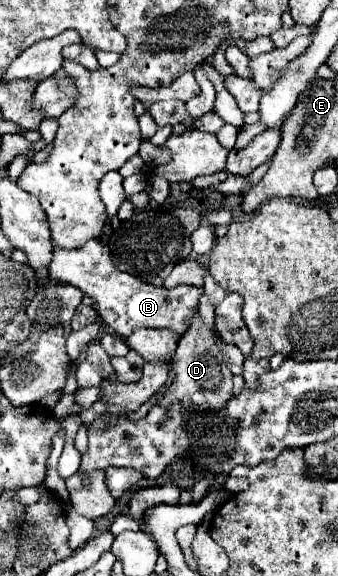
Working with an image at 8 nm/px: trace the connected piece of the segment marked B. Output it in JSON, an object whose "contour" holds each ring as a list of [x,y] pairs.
{"contour":[[[91,240],[79,250],[61,250],[55,246],[49,274],[53,280],[73,284],[83,290],[83,294],[95,298],[103,322],[121,336],[129,336],[137,328],[169,328],[181,336],[185,326],[189,326],[189,314],[197,310],[201,298],[201,288],[197,286],[175,286],[169,290],[163,286],[147,284],[139,276],[117,270],[111,262],[109,248],[99,240]]]}

